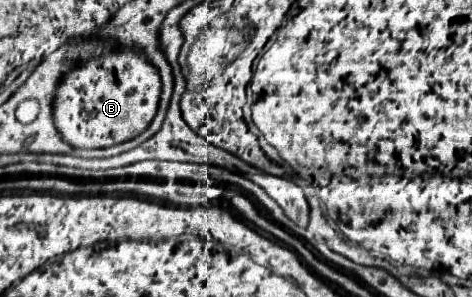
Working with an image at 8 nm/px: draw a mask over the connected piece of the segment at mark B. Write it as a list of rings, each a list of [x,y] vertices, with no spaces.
[[[111,51],[75,67],[63,77],[53,103],[57,129],[73,147],[99,149],[123,143],[139,135],[151,123],[157,111],[159,93],[161,83],[157,69],[147,63],[145,57],[127,51]]]

